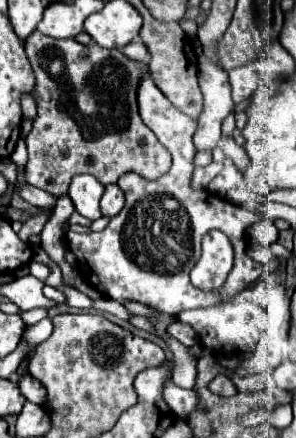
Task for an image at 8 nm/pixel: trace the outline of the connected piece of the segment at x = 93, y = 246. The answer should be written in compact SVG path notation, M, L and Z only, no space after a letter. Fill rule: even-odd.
M144 74L144 82L140 82L138 106L144 124L172 154L172 168L164 178L154 182L144 180L138 174L120 176L118 186L126 194L124 208L110 218L102 232L66 232L68 248L76 254L78 268L98 288L98 292L102 290L104 296L120 304L140 302L144 306L162 310L164 314L176 316L182 310L208 308L226 302L264 276L264 266L246 254L246 228L260 222L262 214L258 214L254 208L236 206L228 200L216 198L210 192L196 192L192 188L196 156L192 134L196 130L196 122L172 106L172 102L156 88L150 74ZM212 228L228 234L234 244L236 260L232 272L228 274L226 290L204 292L200 288L192 288L190 270L200 258L202 236Z

